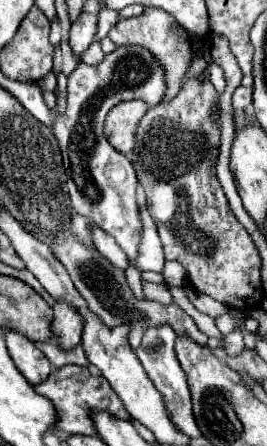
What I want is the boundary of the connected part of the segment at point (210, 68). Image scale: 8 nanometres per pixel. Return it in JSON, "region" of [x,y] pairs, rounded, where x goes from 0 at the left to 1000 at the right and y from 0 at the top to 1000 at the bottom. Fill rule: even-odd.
{"region":[[[779,139],[772,161],[779,161],[779,184],[794,184],[794,188],[801,188],[801,197],[809,197],[816,206],[839,206],[839,193],[846,193],[846,170],[839,170],[839,157],[831,157],[816,143]]]}

